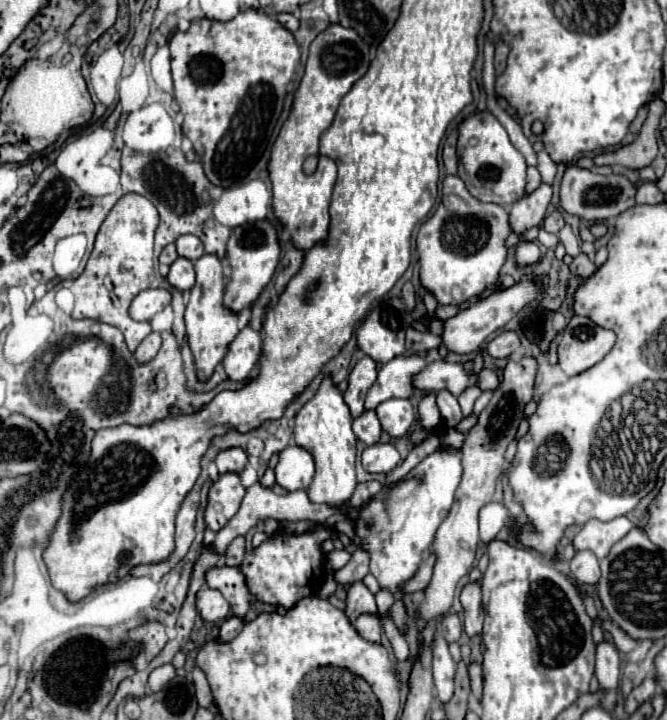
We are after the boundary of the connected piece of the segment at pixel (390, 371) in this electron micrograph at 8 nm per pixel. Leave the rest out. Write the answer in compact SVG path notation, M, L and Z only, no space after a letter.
M417 354L399 356L385 363L377 375L375 385L366 394L365 409L375 410L385 399L393 399L393 397L409 399L414 392L412 377L425 366L425 360Z

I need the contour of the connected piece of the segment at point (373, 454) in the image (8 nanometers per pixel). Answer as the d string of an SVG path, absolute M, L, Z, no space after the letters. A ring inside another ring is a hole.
M375 443L363 451L363 469L369 473L389 473L401 463L399 451L393 445Z

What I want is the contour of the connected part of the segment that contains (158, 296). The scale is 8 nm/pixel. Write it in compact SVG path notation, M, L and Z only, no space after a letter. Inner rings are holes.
M145 289L131 301L129 315L135 321L151 321L151 317L163 311L169 303L171 303L171 293L167 289Z

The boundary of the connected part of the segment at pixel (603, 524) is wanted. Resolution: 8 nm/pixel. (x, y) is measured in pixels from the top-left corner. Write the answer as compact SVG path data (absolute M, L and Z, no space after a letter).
M617 517L611 521L591 519L583 525L583 529L573 539L573 547L575 547L575 551L589 549L597 555L597 559L605 559L605 555L611 551L611 547L619 539L623 539L631 527L633 527L633 523L627 517Z

